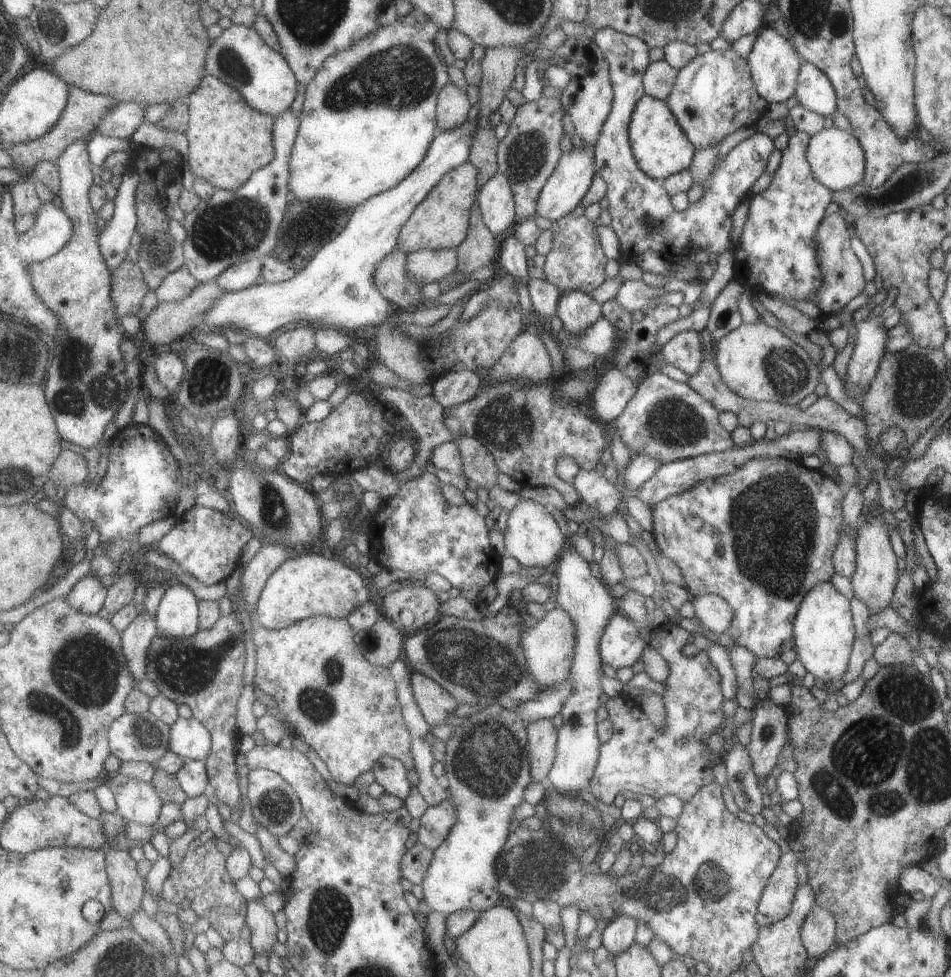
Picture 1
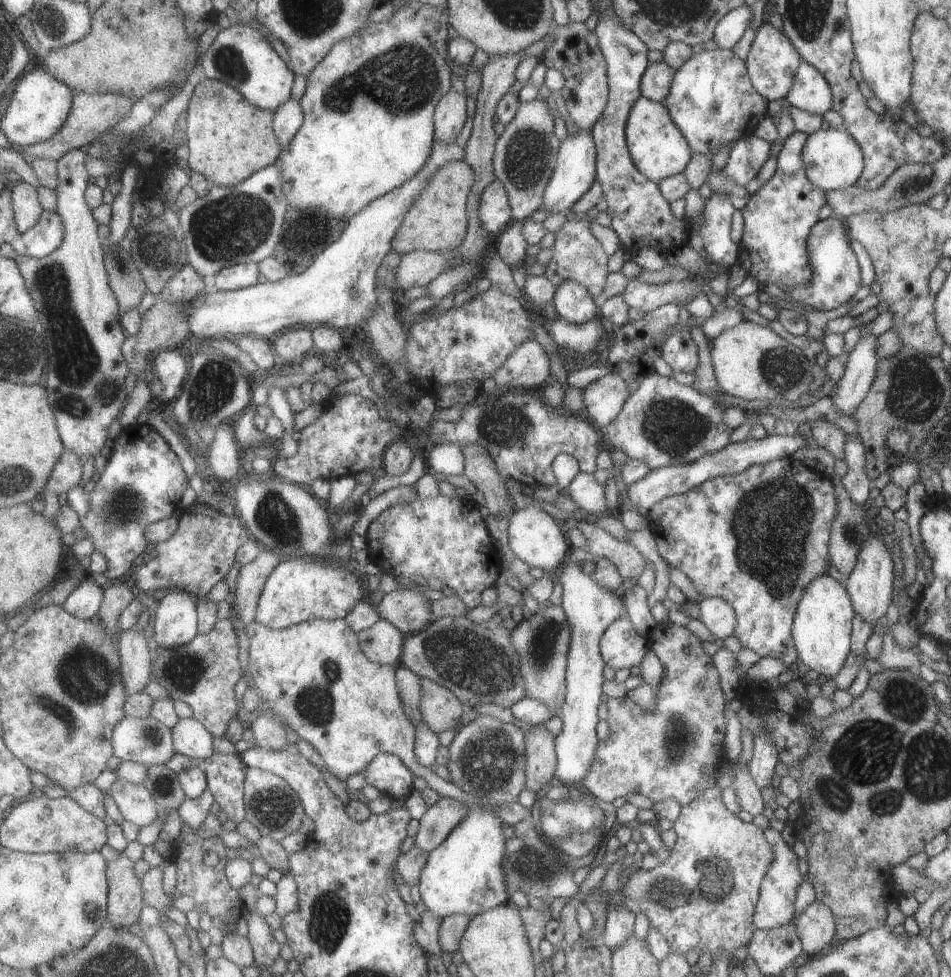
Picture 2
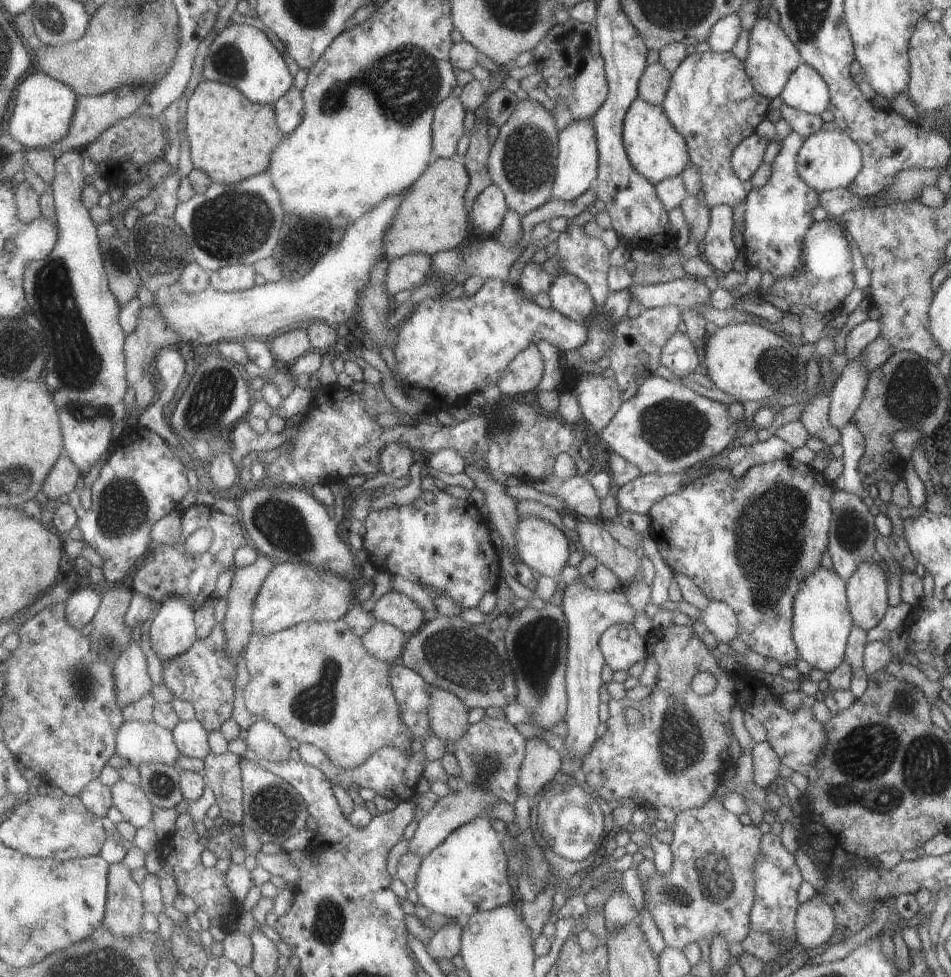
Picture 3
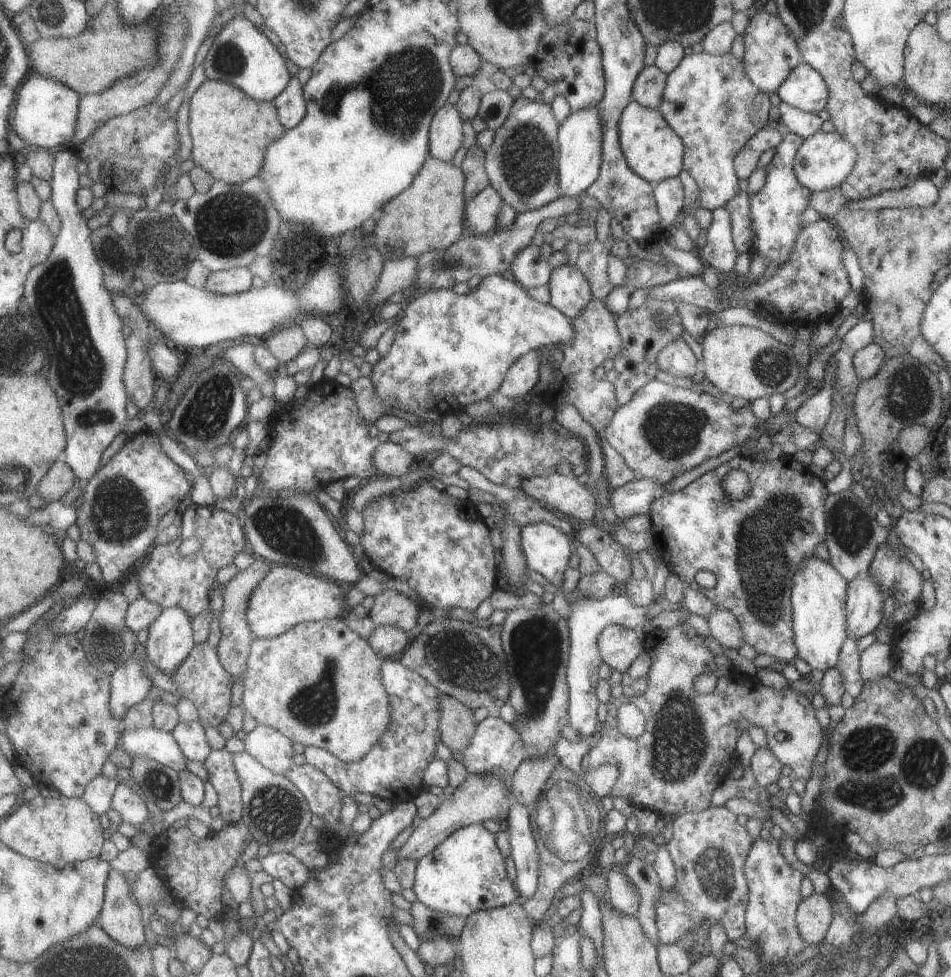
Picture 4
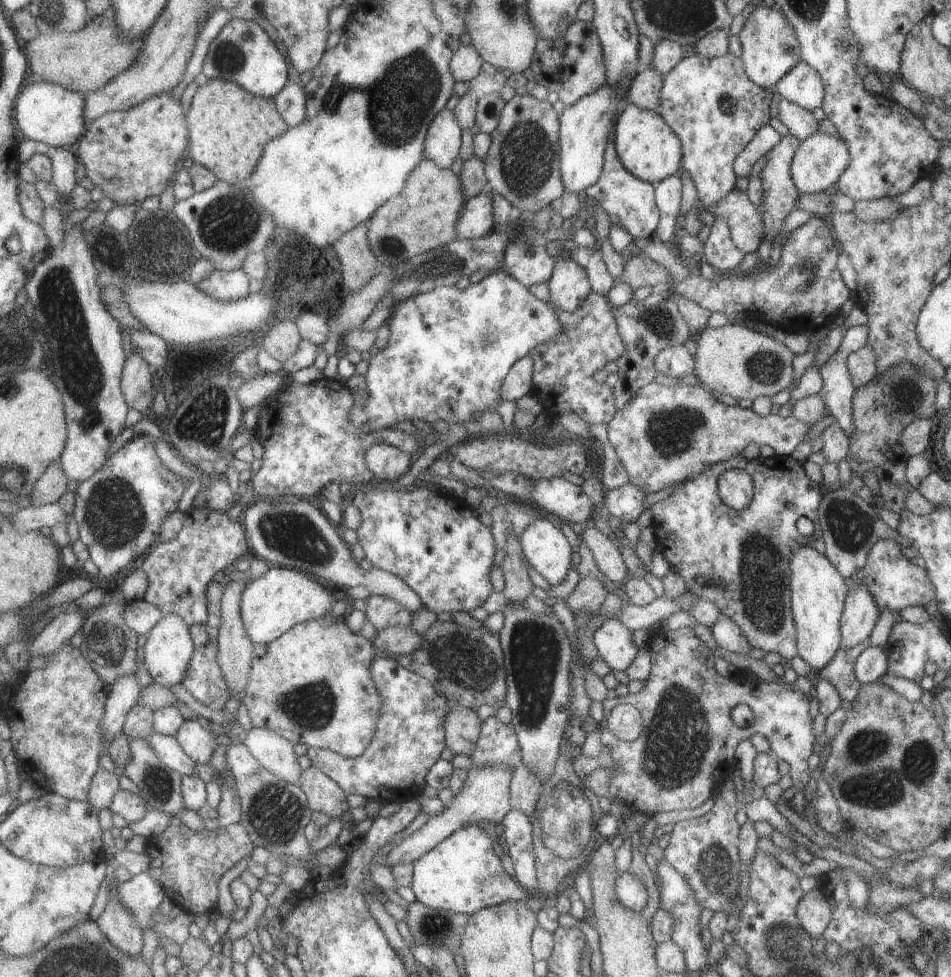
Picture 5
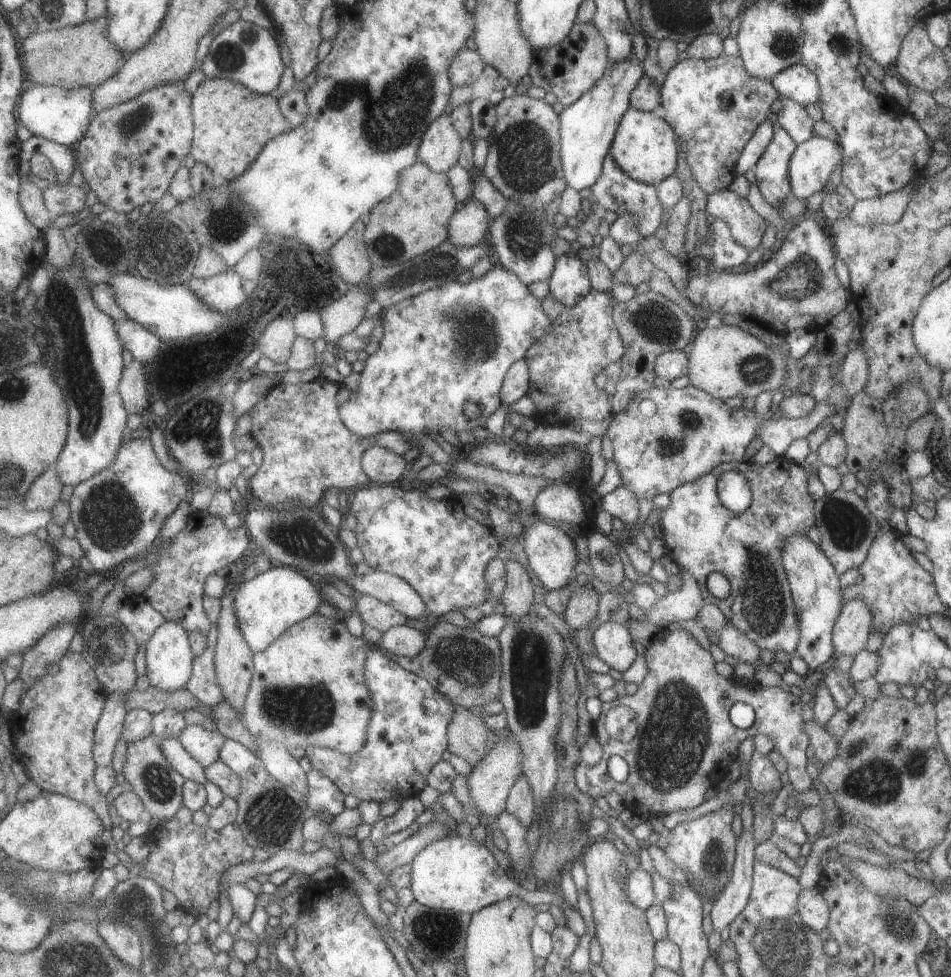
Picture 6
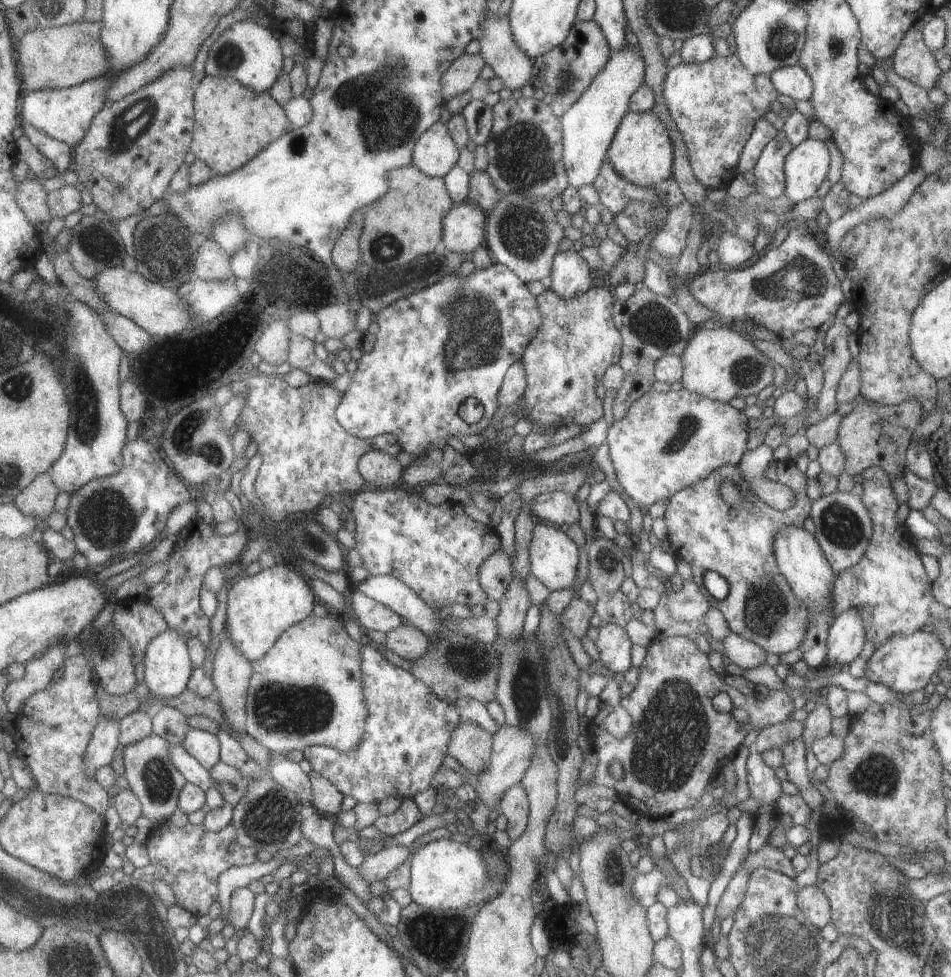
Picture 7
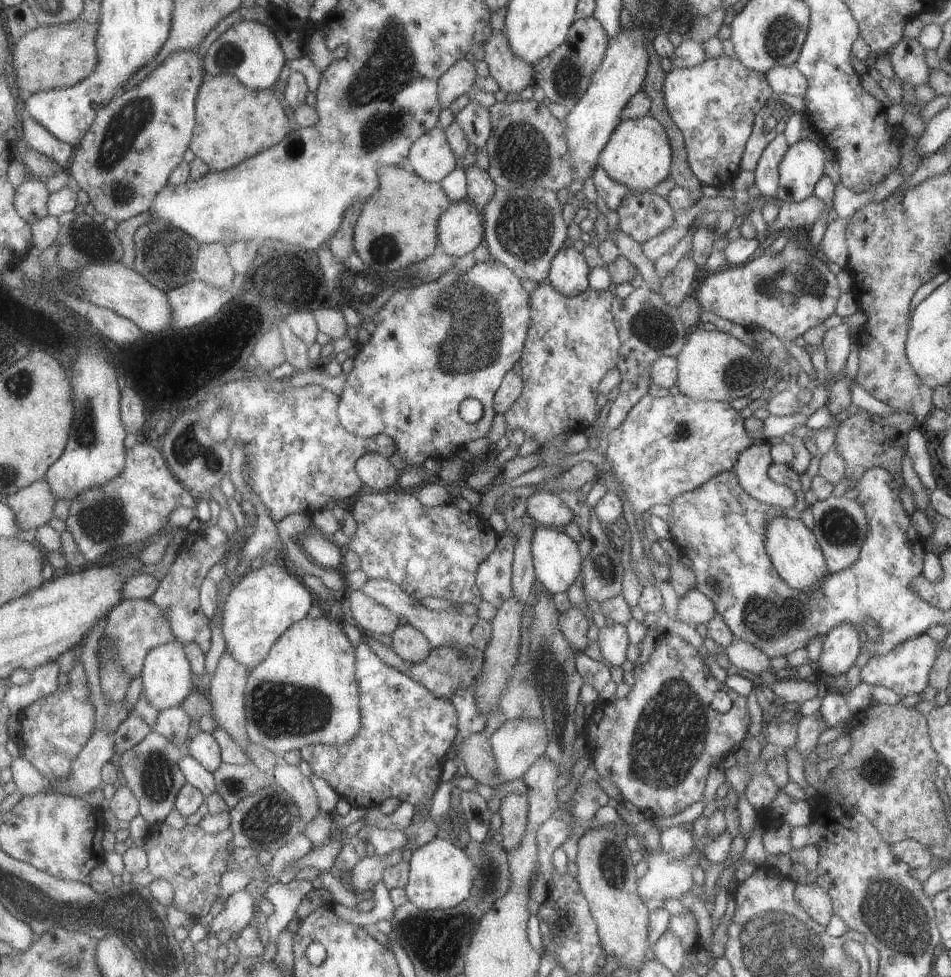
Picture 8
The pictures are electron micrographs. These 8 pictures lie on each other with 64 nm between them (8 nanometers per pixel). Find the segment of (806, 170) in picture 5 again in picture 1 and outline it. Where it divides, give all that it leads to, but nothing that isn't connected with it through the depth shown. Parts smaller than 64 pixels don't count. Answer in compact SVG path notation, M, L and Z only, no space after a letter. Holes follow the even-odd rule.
M832 126L811 134L809 142L807 142L807 148L805 148L805 160L807 160L811 174L827 190L845 190L861 183L861 180L863 180L865 170L863 149L850 131L840 130Z

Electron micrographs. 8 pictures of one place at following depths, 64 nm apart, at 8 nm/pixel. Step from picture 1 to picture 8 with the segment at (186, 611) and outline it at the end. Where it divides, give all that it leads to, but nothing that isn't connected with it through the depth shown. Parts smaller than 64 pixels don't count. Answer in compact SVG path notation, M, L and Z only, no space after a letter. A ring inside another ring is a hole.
M178 639L158 645L147 656L142 678L144 692L151 706L159 712L171 707L180 707L194 691L194 671L186 654L186 645Z

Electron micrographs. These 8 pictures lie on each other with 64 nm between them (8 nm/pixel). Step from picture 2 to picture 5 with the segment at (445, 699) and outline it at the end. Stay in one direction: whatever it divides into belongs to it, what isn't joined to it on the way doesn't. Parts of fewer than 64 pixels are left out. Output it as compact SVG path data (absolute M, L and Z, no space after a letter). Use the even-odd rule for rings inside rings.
M449 700L450 714L446 721L446 744L455 755L471 756L482 736L481 718L474 709Z

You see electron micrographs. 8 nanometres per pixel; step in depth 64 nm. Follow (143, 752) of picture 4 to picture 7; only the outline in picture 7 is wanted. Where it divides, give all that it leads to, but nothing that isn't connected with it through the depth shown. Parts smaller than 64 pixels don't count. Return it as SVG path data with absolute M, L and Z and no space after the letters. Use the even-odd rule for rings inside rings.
M170 743L170 756L177 769L185 776L188 783L195 784L207 793L214 785L210 771L194 758L183 745Z

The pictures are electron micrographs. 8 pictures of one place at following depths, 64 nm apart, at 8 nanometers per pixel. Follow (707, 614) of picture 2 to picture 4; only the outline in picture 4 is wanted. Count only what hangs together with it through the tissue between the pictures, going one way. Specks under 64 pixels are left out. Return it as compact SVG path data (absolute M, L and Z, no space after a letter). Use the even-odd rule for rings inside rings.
M714 606L711 615L705 620L709 627L709 635L715 639L722 648L731 648L737 651L737 646L743 642L742 631L739 624L727 610Z

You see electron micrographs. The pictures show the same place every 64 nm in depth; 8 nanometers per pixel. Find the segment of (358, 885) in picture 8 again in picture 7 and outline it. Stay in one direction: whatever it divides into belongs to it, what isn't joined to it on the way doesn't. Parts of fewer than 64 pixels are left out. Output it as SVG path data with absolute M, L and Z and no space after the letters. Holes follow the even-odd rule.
M391 845L378 853L367 856L364 866L360 869L363 877L369 882L384 882L391 872L398 870L407 860L412 860L415 853L410 846Z

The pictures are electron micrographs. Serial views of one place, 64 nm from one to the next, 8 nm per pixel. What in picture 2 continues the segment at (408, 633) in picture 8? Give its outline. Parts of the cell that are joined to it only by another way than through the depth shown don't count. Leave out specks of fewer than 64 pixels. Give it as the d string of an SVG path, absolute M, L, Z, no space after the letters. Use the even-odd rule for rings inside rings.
M380 619L358 636L363 653L372 662L396 667L401 664L407 636L389 620Z

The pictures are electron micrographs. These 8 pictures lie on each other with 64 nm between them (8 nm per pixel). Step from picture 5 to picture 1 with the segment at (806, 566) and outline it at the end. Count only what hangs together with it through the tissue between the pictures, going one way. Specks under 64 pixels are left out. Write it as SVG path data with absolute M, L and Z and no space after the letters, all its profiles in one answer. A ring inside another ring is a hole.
M819 582L800 601L792 622L797 660L809 674L824 683L839 680L847 670L847 662L855 638L850 600L835 590L831 582Z

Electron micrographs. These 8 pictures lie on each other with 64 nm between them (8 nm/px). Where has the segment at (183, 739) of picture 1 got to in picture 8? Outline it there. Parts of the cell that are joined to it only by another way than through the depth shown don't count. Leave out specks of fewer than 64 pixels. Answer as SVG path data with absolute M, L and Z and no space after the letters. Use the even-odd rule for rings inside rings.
M197 732L187 742L185 751L213 773L224 763L222 760L222 747L213 733Z

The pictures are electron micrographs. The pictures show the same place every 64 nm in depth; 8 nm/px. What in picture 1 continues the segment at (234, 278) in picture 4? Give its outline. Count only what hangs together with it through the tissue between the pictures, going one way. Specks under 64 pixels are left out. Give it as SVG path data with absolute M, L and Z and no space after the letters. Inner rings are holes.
M256 258L240 262L227 268L215 278L227 292L240 291L260 283L259 276L263 275L264 259Z

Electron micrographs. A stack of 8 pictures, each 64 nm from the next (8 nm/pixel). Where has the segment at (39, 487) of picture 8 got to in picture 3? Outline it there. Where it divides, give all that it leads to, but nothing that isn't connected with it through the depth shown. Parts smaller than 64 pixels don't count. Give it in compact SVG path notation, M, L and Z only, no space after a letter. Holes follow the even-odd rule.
M65 454L49 474L43 492L50 500L57 501L59 496L68 496L77 489L79 478L83 478L82 471L74 464L69 454Z

